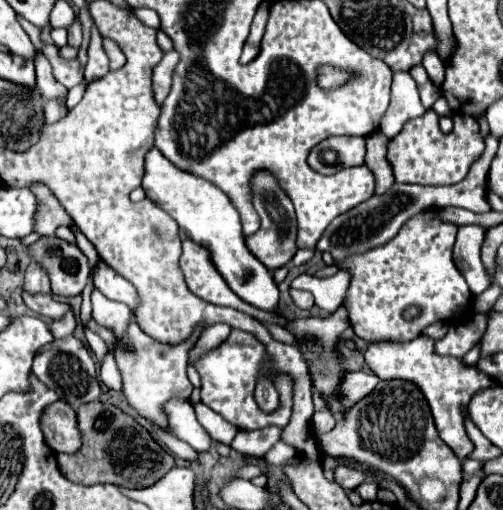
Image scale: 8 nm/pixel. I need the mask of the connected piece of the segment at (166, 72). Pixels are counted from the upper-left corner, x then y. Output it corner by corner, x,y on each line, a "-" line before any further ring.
176,50
172,52
166,52
162,62
154,68
154,78
152,78
152,88
154,88
154,98
158,104
162,104
172,88
172,74
174,74
174,68
180,60
180,54

